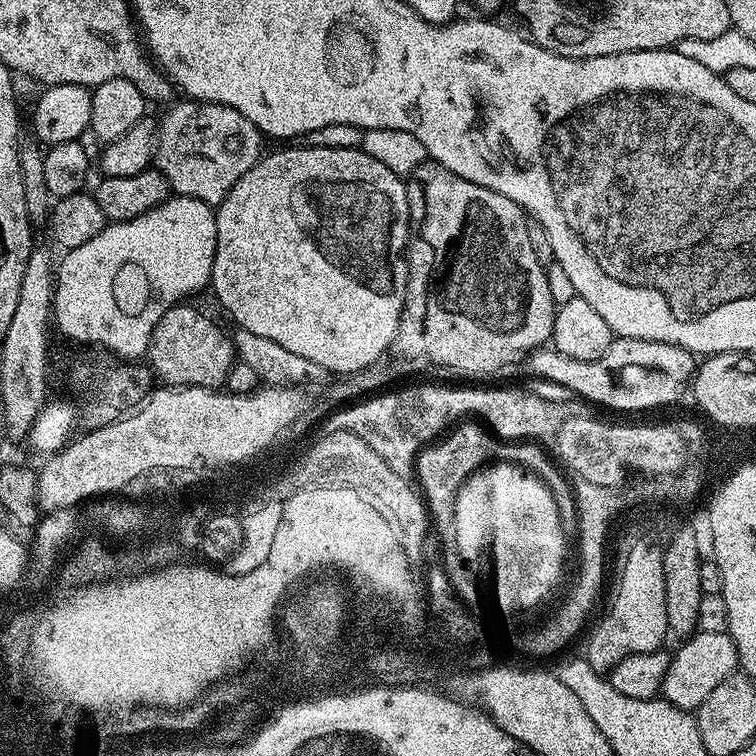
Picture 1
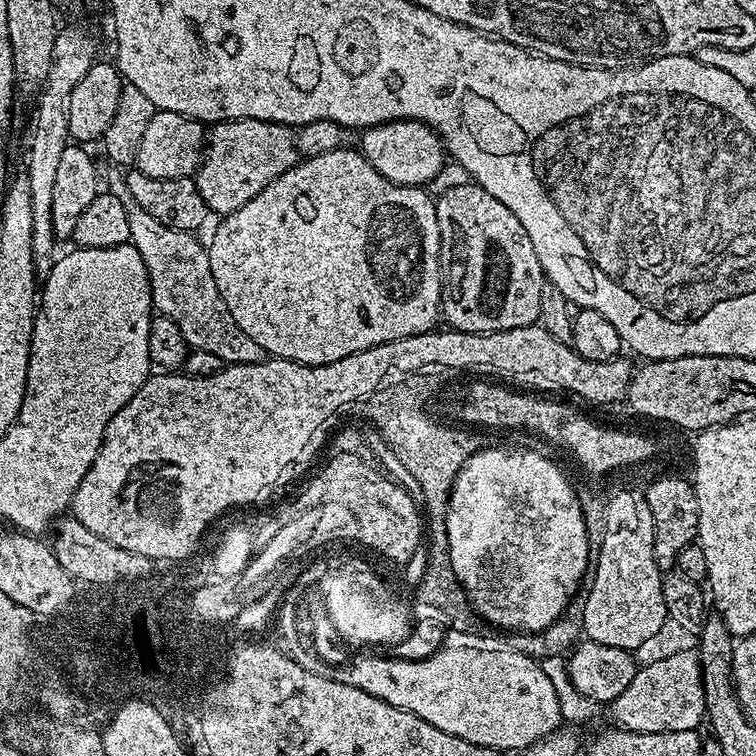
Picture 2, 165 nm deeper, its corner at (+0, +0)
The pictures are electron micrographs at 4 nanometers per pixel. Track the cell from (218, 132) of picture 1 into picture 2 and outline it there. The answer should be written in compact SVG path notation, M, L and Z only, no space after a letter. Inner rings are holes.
M226 120L211 125L194 179L209 213L217 212L217 217L223 218L246 206L254 194L266 190L274 178L300 159L296 132L289 125L269 124L266 120Z

